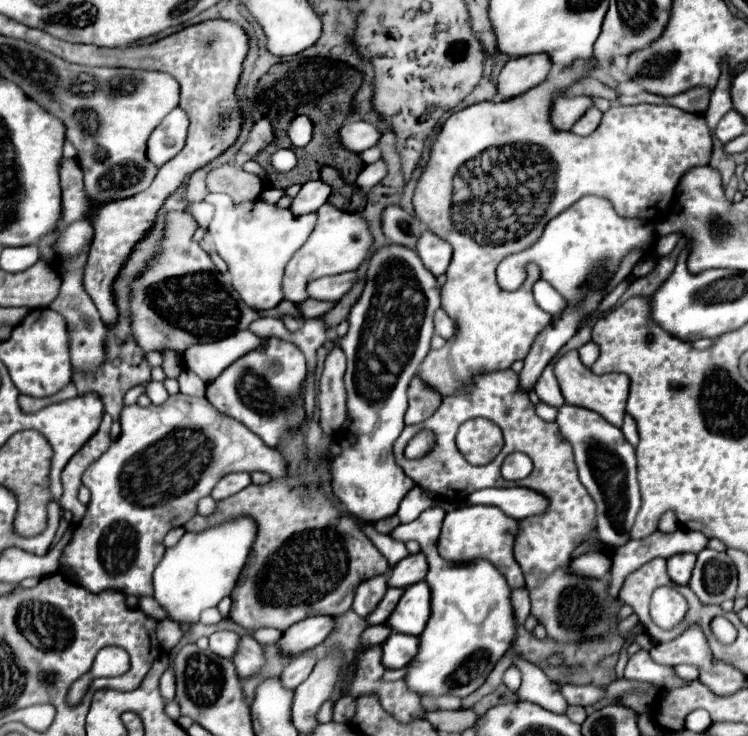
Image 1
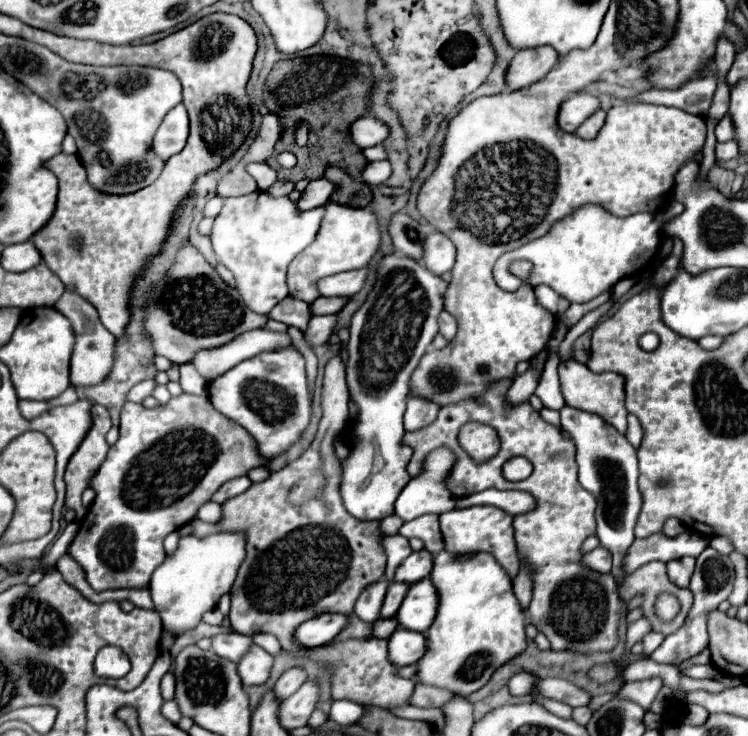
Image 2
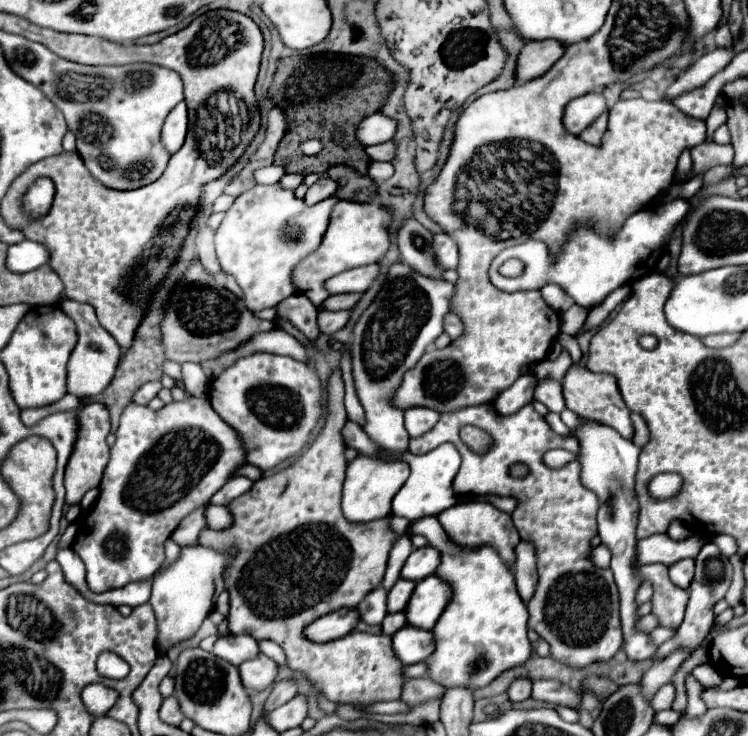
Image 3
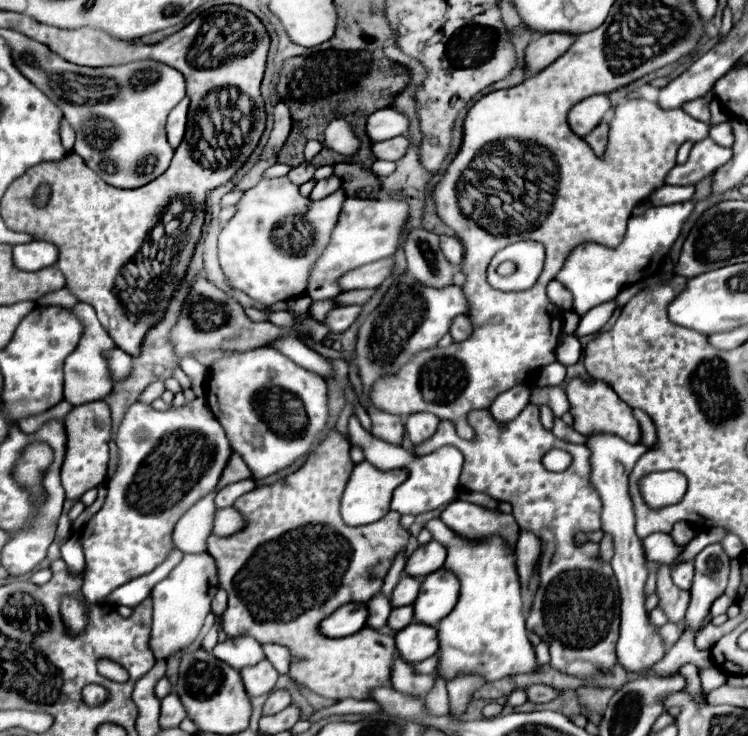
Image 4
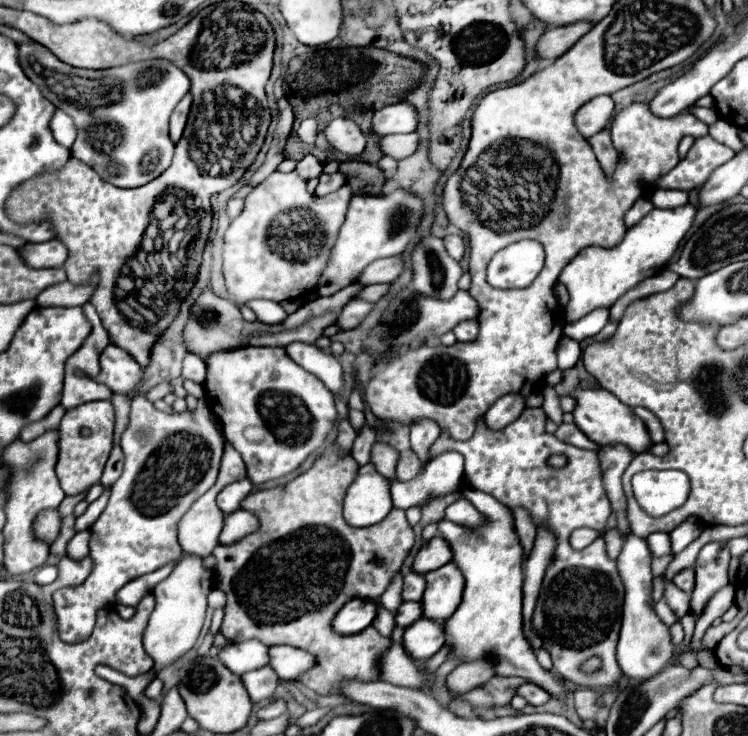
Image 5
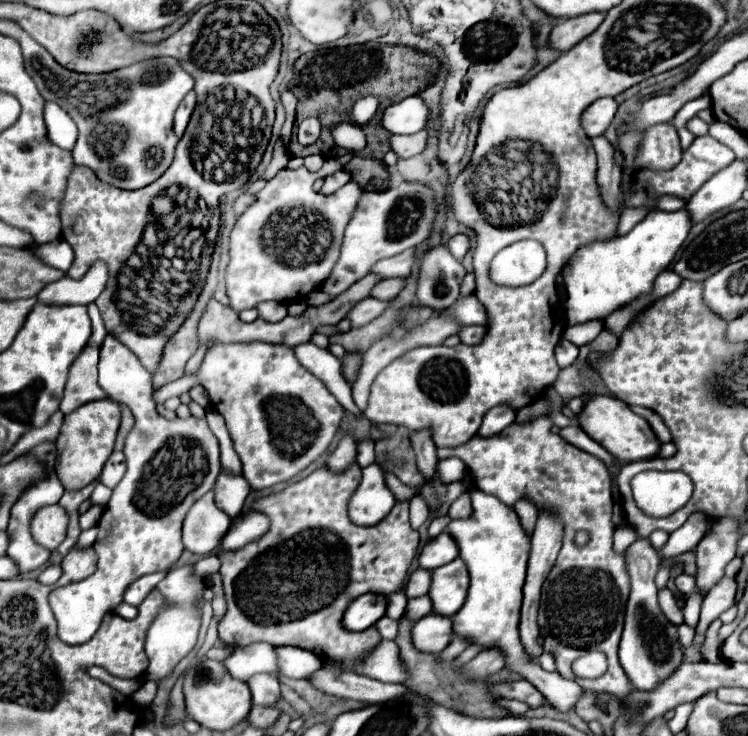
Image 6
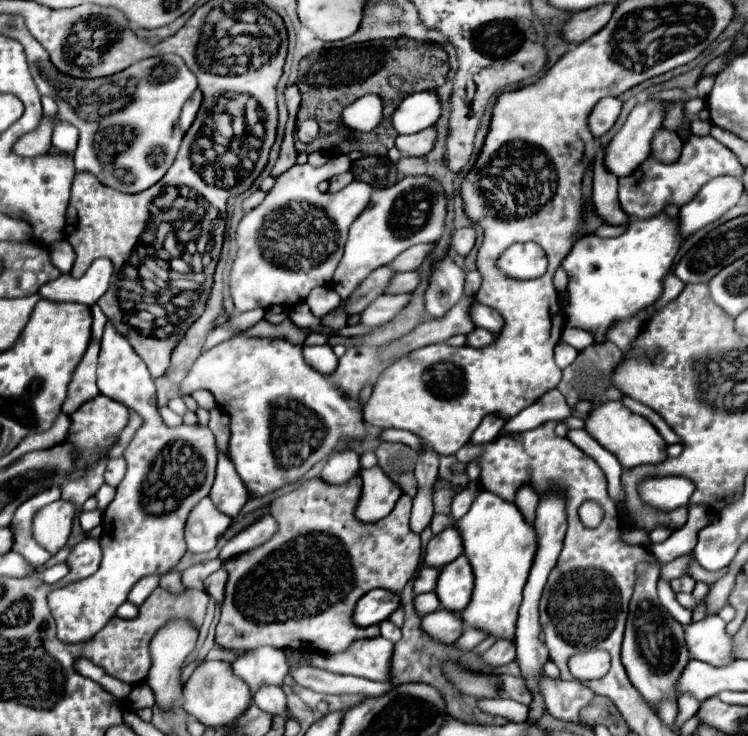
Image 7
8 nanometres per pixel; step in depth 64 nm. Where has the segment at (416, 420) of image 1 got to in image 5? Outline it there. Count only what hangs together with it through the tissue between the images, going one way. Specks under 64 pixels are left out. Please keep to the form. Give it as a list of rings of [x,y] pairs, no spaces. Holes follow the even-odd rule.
[[[420,420],[420,422],[410,424],[412,450],[414,450],[416,456],[420,458],[422,466],[432,458],[432,456],[430,456],[430,446],[434,444],[436,436],[440,436],[440,428],[438,428],[436,422],[432,422],[432,420]]]

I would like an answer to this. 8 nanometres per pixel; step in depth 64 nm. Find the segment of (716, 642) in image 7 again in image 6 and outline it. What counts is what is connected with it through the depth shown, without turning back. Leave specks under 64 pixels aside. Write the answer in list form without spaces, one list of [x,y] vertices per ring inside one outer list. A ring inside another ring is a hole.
[[[714,620],[704,634],[704,642],[700,646],[700,656],[704,662],[720,662],[722,660],[722,640],[718,636],[720,626],[722,626],[722,622]],[[682,624],[682,626],[678,626],[678,636],[680,636],[680,644],[688,648],[688,646],[692,646],[692,642],[694,642],[696,628],[690,628],[690,626]]]

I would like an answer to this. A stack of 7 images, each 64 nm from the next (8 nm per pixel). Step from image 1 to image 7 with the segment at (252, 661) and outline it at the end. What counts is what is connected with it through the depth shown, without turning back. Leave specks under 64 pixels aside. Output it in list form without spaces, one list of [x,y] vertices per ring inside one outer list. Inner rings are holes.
[[[262,686],[256,692],[254,702],[260,710],[268,712],[270,716],[288,716],[286,696],[284,696],[282,688],[278,688],[278,686]]]

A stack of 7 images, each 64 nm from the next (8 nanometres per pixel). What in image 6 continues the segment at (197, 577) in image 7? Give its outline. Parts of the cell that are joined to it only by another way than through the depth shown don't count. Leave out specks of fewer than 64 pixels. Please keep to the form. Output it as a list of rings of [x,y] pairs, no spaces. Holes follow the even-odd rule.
[[[206,556],[194,564],[194,576],[198,576],[200,580],[206,580],[210,574],[214,574],[218,570],[220,570],[218,556]]]

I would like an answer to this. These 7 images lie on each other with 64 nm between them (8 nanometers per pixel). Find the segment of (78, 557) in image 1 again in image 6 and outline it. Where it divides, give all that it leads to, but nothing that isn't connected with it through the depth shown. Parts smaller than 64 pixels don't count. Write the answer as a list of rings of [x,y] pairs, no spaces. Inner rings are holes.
[[[106,334],[102,350],[100,350],[100,364],[98,364],[98,384],[100,388],[112,398],[114,402],[126,404],[134,418],[136,424],[130,430],[124,446],[124,456],[126,456],[126,474],[120,480],[120,484],[114,488],[110,502],[104,508],[104,514],[98,522],[100,534],[94,542],[94,548],[98,552],[98,568],[92,576],[88,576],[82,582],[68,584],[62,588],[56,588],[50,592],[50,608],[58,620],[58,638],[68,644],[84,644],[88,642],[94,632],[98,630],[102,618],[112,612],[124,596],[124,590],[138,580],[144,574],[152,572],[162,572],[170,570],[174,562],[180,558],[184,552],[182,544],[182,522],[190,506],[202,498],[206,492],[212,490],[216,476],[220,474],[220,450],[218,450],[218,440],[208,428],[206,420],[190,418],[190,420],[166,420],[156,412],[154,402],[152,376],[150,372],[140,364],[138,356],[130,352],[120,340],[116,340],[112,334]]]

